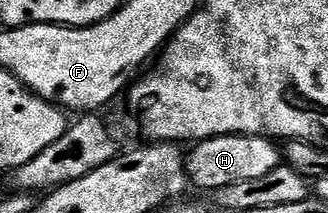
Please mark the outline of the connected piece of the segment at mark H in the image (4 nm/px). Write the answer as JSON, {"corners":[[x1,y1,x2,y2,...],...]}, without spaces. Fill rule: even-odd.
{"corners":[[223,135,202,139,186,155,189,184,208,193,215,193,226,185,238,185,238,181,254,181,281,163,281,148,262,135]]}

